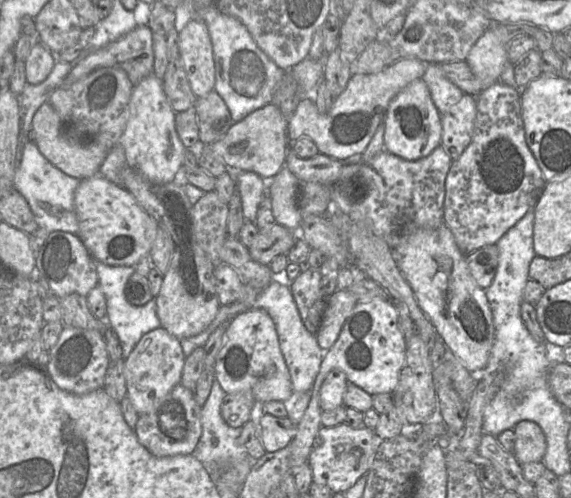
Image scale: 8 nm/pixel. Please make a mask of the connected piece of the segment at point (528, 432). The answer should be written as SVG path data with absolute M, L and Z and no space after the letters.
M530 420L519 421L514 427L513 454L520 464L540 462L545 455L545 435L538 424Z

